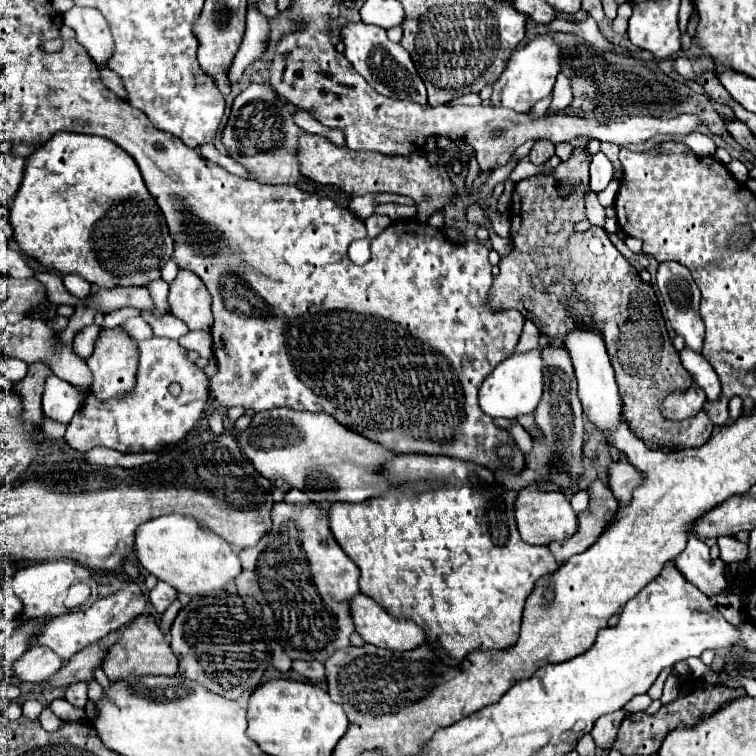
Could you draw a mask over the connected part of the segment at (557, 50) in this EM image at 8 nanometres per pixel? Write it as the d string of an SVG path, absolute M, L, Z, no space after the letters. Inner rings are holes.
M537 36L527 46L515 50L505 72L501 74L497 84L493 84L493 106L505 106L517 112L527 112L529 108L533 108L541 98L545 98L553 90L555 78L561 72L561 60L561 46L551 36Z

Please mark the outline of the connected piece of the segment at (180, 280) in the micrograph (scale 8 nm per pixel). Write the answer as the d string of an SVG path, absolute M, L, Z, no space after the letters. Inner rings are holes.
M179 270L175 282L169 288L171 288L169 290L171 314L183 320L189 326L189 330L209 332L213 326L211 298L201 278L185 270Z

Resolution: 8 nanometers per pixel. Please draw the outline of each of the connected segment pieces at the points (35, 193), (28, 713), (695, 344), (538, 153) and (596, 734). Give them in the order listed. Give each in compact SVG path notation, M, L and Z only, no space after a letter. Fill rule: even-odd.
M55 134L27 158L25 176L9 208L13 239L19 248L49 270L79 274L99 288L145 286L161 278L161 268L173 256L173 238L165 216L143 184L139 166L125 150L101 136Z
M27 700L27 702L23 704L23 718L27 718L27 720L37 720L39 714L41 714L41 710L43 710L43 706L41 706L37 700Z
M665 262L659 266L657 270L657 286L661 290L661 296L665 300L665 308L667 308L667 316L669 316L669 322L671 326L675 328L677 334L681 334L685 338L685 346L695 350L695 352L701 352L701 346L703 346L703 334L705 334L705 326L703 326L703 320L699 316L699 288L695 284L695 280L691 278L689 270L677 262Z
M535 142L533 148L531 148L531 154L529 154L529 160L535 164L535 166L541 166L545 164L555 152L555 146L549 144L549 142Z
M617 710L617 712L611 712L611 714L601 716L601 718L595 722L595 726L593 726L593 730L591 730L591 736L593 736L593 740L595 740L595 744L597 744L599 748L609 750L609 748L613 746L613 742L615 742L615 738L617 738L619 724L623 722L625 716L627 716L625 710Z

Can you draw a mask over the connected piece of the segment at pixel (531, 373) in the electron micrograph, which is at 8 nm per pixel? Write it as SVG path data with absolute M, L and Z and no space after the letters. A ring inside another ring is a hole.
M537 350L527 354L513 354L501 362L479 388L479 406L491 418L517 418L521 414L531 414L543 394L543 360Z

